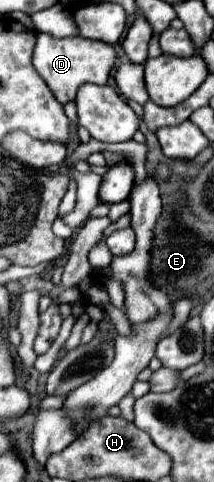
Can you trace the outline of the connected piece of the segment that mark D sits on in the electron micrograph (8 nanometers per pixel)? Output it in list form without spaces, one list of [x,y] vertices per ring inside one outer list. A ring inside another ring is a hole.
[[[45,33],[37,35],[37,45],[33,51],[33,65],[37,73],[45,79],[59,103],[75,101],[77,89],[83,83],[109,83],[109,75],[115,67],[117,51],[115,45],[103,41],[91,41],[83,37],[51,37]]]

